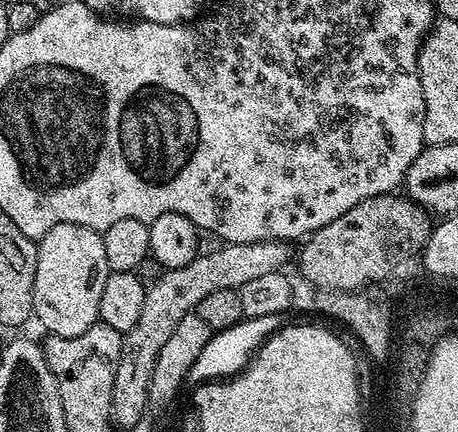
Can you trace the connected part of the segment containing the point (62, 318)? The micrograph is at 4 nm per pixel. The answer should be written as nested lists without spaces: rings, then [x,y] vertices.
[[[55,224],[37,242],[37,263],[35,264],[35,284],[33,285],[33,318],[41,321],[46,335],[83,336],[87,328],[96,326],[99,319],[99,300],[103,297],[103,284],[107,284],[110,274],[107,252],[98,231],[79,224]]]

